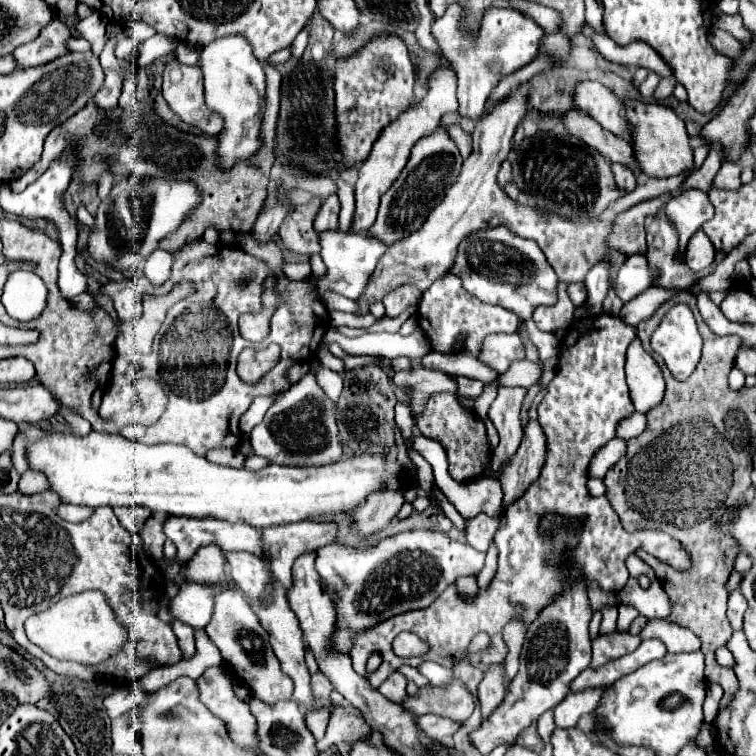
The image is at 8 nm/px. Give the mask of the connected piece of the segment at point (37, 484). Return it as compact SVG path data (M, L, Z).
M27 470L21 476L21 480L19 480L19 492L37 494L37 492L43 492L43 490L47 490L47 478L43 474L37 474L37 472Z

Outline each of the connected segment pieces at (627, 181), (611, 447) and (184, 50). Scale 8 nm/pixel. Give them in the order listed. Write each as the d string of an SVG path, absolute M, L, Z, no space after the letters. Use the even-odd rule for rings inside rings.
M611 164L611 172L615 174L619 188L627 188L629 192L635 188L637 180L635 180L635 172L631 168L625 168L625 164Z
M613 438L611 442L607 442L591 460L589 466L589 476L599 476L603 478L607 474L609 468L613 468L613 464L617 464L623 456L627 456L627 440L623 438Z
M179 42L175 50L175 56L183 64L195 65L199 61L201 50L189 46L187 42Z

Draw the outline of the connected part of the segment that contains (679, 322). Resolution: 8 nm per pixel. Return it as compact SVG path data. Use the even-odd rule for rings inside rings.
M673 306L651 336L651 348L663 356L678 381L685 381L695 370L702 346L697 323L687 306Z

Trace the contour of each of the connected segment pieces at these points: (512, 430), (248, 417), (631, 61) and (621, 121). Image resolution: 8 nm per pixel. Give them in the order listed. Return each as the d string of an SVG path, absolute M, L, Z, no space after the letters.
M497 386L497 398L493 400L487 416L499 432L499 446L493 452L493 460L489 466L489 476L499 476L501 462L509 460L523 436L521 426L521 406L525 400L527 390L521 386Z
M261 396L261 398L255 398L251 406L241 418L239 422L239 428L242 434L249 434L251 430L263 420L267 408L273 404L275 396Z
M585 22L583 36L591 38L595 48L609 62L615 62L615 64L621 64L621 66L631 66L631 68L643 66L643 68L653 70L653 72L657 72L661 76L669 76L671 74L669 66L661 60L661 56L647 42L635 40L635 42L631 42L627 46L617 46L607 34L601 34L601 32L595 32L593 28L589 28L587 22Z
M579 82L575 92L571 94L573 104L595 118L605 130L613 132L615 136L629 138L629 124L623 116L623 102L615 98L615 94L599 82Z

